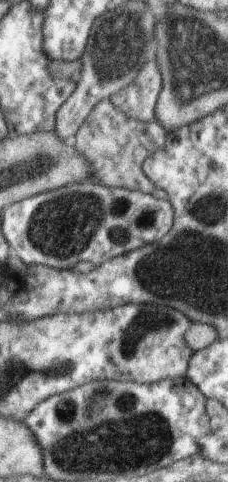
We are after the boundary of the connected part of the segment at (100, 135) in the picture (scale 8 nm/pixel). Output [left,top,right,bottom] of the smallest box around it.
[77,98,170,200]

